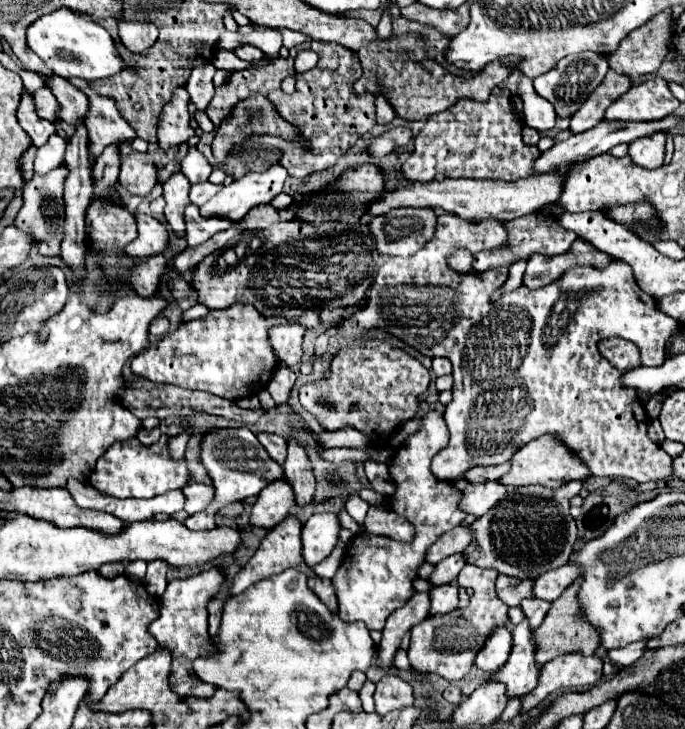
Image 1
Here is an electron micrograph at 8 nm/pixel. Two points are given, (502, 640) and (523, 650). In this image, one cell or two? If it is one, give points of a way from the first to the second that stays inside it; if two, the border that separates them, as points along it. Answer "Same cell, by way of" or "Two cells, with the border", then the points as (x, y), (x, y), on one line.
Two cells, with the border (489, 677), (501, 671), (510, 659), (513, 648), (511, 628)

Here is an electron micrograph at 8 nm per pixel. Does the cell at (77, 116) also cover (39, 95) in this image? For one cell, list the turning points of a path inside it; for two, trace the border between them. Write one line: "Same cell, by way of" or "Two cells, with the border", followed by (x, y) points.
Two cells, with the border (46, 87), (51, 88), (51, 91), (54, 93), (54, 96), (57, 96), (58, 102), (61, 103), (61, 120)

